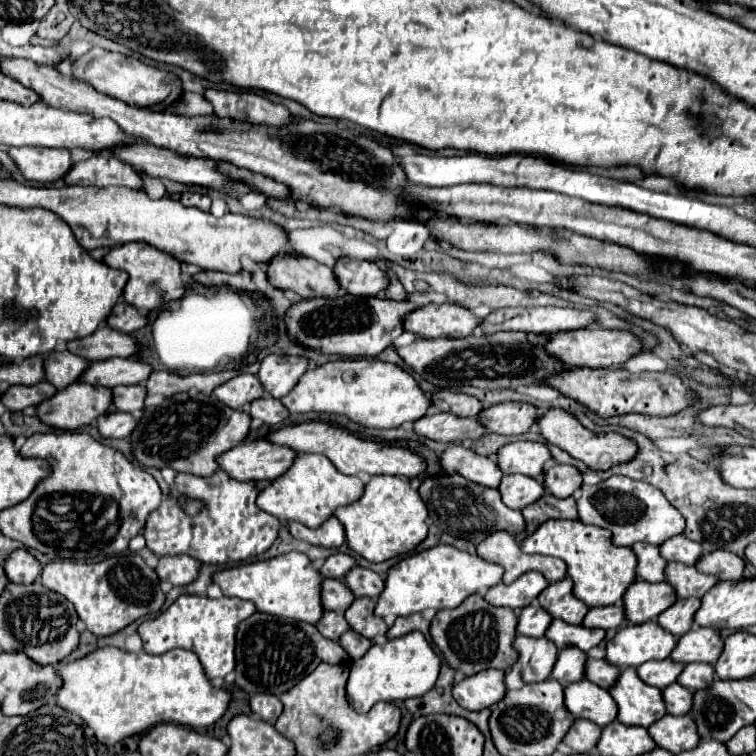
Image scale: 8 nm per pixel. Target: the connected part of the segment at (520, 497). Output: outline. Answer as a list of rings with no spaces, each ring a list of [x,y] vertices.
[[[524,474],[504,476],[498,490],[502,494],[504,504],[508,508],[518,508],[518,510],[534,504],[536,500],[540,500],[546,494],[546,488],[542,482],[538,482],[536,478],[524,476]]]

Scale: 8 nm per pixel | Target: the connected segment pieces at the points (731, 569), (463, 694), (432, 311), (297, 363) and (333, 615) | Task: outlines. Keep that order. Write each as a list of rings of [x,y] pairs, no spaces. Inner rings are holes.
[[[716,550],[716,552],[704,554],[704,560],[700,560],[696,568],[700,568],[700,572],[704,574],[714,574],[718,580],[742,580],[746,562],[744,558],[732,552]]]
[[[488,670],[478,672],[476,676],[468,676],[466,680],[454,684],[454,698],[462,708],[472,712],[490,708],[506,696],[504,676],[504,670]]]
[[[426,304],[404,318],[404,328],[422,338],[466,338],[478,326],[480,318],[458,304]]]
[[[270,354],[262,360],[258,376],[270,396],[284,398],[296,386],[298,378],[308,370],[308,366],[308,358],[302,356]]]
[[[324,612],[322,620],[320,620],[320,624],[316,624],[316,628],[322,632],[322,636],[326,636],[330,640],[340,640],[340,636],[350,630],[350,624],[346,622],[342,612]]]

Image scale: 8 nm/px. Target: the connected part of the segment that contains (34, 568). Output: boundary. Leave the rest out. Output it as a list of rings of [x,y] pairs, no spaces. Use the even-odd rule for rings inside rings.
[[[16,550],[4,564],[6,576],[14,584],[32,584],[40,576],[40,562],[28,550]]]

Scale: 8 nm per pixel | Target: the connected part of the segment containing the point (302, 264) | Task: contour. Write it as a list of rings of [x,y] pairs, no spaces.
[[[280,256],[268,266],[268,278],[274,286],[282,290],[292,290],[300,298],[336,298],[340,284],[334,270],[318,264],[314,258],[300,256]]]

